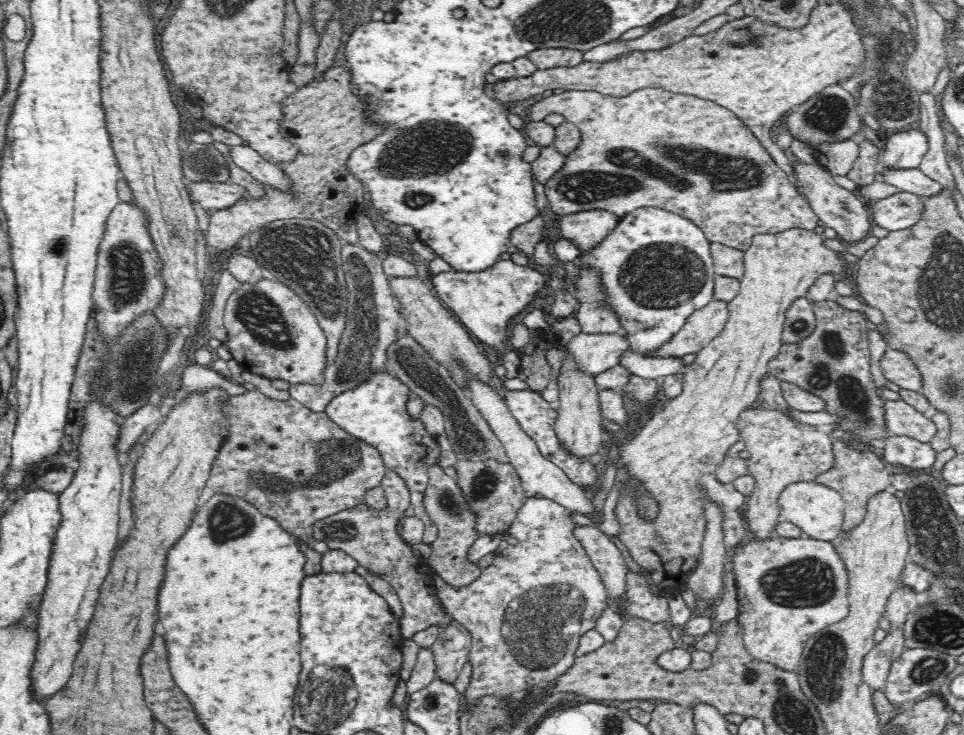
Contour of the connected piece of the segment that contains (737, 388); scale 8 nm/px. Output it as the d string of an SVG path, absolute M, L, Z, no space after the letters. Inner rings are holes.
M794 228L794 230L786 230L779 233L758 233L757 235L754 235L751 240L750 248L744 253L745 268L744 274L741 276L741 288L738 295L728 303L730 316L728 317L727 323L722 329L722 332L719 332L718 336L715 336L704 348L702 348L702 350L700 350L700 352L697 352L695 361L687 366L687 369L683 374L682 392L673 399L662 400L661 411L656 413L650 419L650 422L646 422L642 428L639 428L638 432L634 434L634 436L632 436L628 442L612 446L607 450L607 452L604 452L605 460L612 460L613 462L613 459L616 458L616 462L614 462L614 464L616 464L617 470L624 469L626 473L626 478L622 483L621 488L618 490L618 498L613 510L613 514L615 515L617 524L619 526L619 530L616 535L618 537L615 540L623 549L625 555L627 555L626 567L628 567L628 570L626 570L626 590L624 590L624 594L620 594L620 596L611 596L611 594L608 595L608 602L610 606L618 610L622 617L641 618L650 621L653 624L668 624L669 598L688 588L686 580L697 569L697 566L701 561L702 541L707 525L707 518L705 517L705 510L703 507L704 499L710 499L710 503L716 503L716 505L720 507L722 515L724 515L724 518L722 518L722 539L724 539L724 545L726 545L726 548L736 548L742 544L742 540L744 540L744 536L746 536L746 528L744 528L742 515L738 513L737 508L746 502L747 497L745 497L741 492L738 492L732 484L718 482L715 472L718 465L725 459L726 456L728 456L728 448L740 440L740 433L738 433L739 431L737 430L738 416L740 416L741 412L744 412L750 406L755 406L755 403L759 401L758 394L760 394L760 380L762 380L762 376L764 376L766 372L769 372L768 362L770 362L770 360L772 360L772 358L778 354L780 346L783 343L782 333L784 330L785 314L788 308L790 308L790 304L792 304L794 300L805 297L807 291L810 289L810 286L814 284L814 280L816 280L820 274L824 274L824 272L831 272L838 279L845 274L846 262L842 259L842 254L834 250L830 250L830 248L824 247L824 245L822 245L822 240L824 240L824 234L816 234L814 230L808 230L807 232L806 230L801 230L800 228ZM643 494L650 495L650 497L652 497L652 499L656 500L656 503L658 503L658 514L656 514L652 520L642 518L638 514L637 500L639 499L639 496Z

